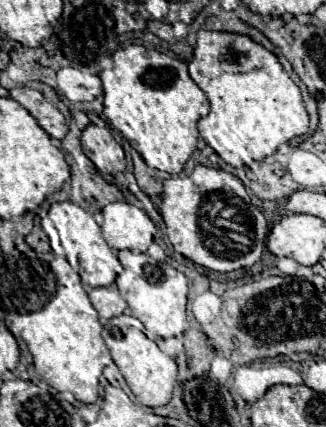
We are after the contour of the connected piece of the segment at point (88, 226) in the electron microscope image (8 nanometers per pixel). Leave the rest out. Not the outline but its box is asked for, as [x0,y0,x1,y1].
[41,202,122,286]

